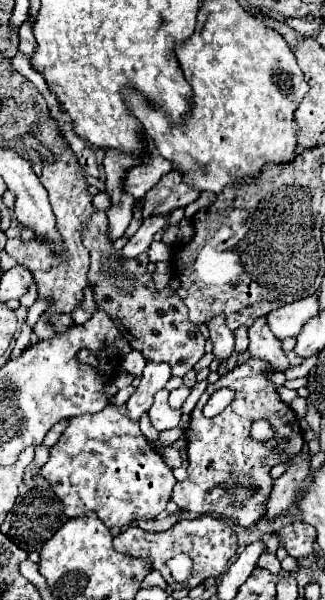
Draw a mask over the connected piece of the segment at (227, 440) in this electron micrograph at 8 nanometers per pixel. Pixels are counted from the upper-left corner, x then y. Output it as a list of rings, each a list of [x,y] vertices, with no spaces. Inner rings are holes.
[[[248,358],[232,372],[224,374],[218,382],[208,384],[206,392],[200,396],[196,408],[192,410],[190,426],[186,428],[190,458],[188,480],[178,482],[170,498],[180,510],[196,514],[214,514],[232,520],[234,524],[244,528],[250,528],[252,524],[256,524],[256,520],[260,520],[266,514],[266,504],[272,490],[270,468],[274,464],[280,464],[284,456],[296,454],[296,450],[302,450],[304,446],[302,430],[298,426],[294,410],[280,400],[280,394],[276,392],[278,386],[268,378],[272,370],[274,368],[270,368],[266,360]],[[220,388],[234,390],[234,400],[218,416],[206,418],[202,414],[202,408],[208,402],[208,398]],[[258,418],[266,418],[276,430],[276,436],[266,444],[254,442],[250,438],[250,426]],[[282,438],[288,438],[286,450],[274,454],[274,446],[278,446]]]

